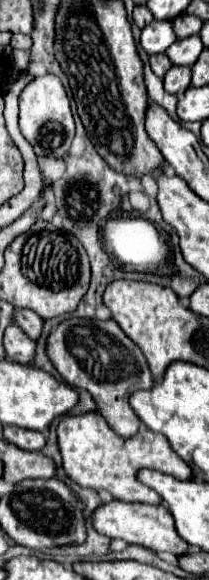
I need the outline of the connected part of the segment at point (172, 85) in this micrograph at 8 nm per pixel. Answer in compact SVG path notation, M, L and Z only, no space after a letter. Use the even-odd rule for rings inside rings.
M173 66L165 74L163 82L165 82L165 90L169 94L179 96L179 94L183 94L191 86L191 68L189 66Z

